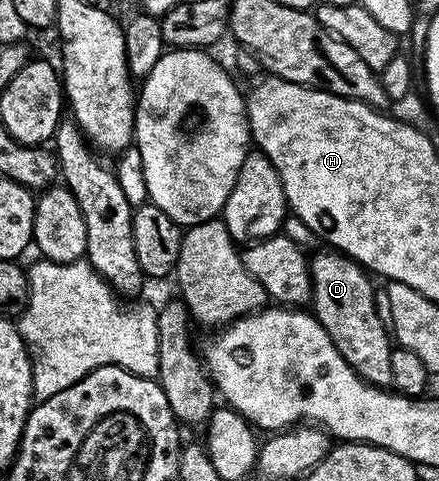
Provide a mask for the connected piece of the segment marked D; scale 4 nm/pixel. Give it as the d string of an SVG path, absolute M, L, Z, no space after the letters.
M325 249L322 255L312 256L309 259L309 272L313 282L312 314L317 316L323 329L327 329L343 361L347 361L347 365L351 365L351 369L366 383L375 387L392 388L391 353L394 344L387 326L376 311L374 280L357 260L333 249Z

